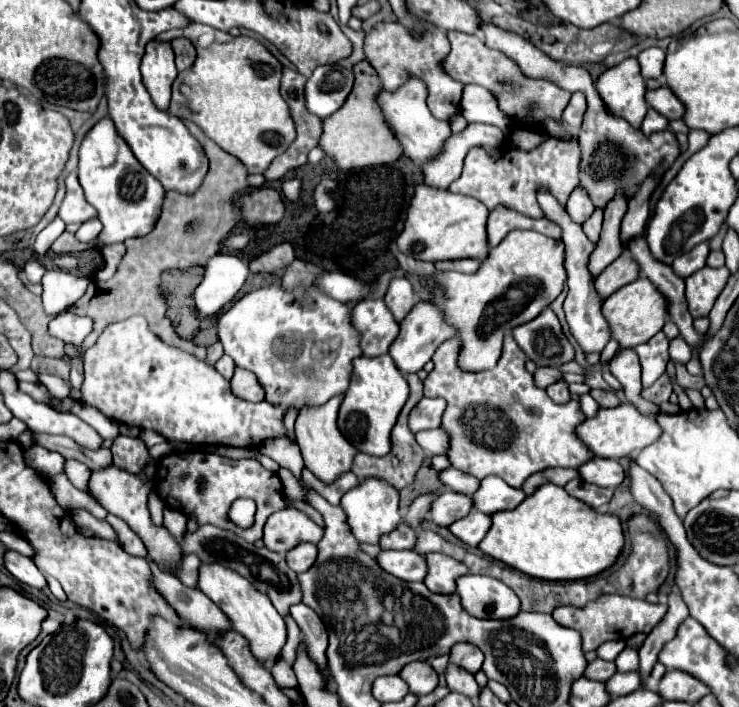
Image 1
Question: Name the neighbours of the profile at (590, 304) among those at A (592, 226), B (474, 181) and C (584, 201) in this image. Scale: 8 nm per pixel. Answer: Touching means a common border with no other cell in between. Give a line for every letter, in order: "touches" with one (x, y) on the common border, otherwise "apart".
A: touches (586, 235)
B: touches (551, 194)
C: touches (571, 217)

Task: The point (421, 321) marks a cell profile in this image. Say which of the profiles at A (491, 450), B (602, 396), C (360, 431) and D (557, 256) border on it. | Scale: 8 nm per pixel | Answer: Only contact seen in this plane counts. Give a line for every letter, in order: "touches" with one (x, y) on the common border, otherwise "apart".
A: touches (439, 345)
B: apart
C: touches (396, 364)
D: touches (446, 318)

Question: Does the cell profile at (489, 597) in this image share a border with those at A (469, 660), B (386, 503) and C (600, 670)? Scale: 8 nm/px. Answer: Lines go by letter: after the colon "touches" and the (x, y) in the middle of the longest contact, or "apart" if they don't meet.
A: apart
B: apart
C: apart

